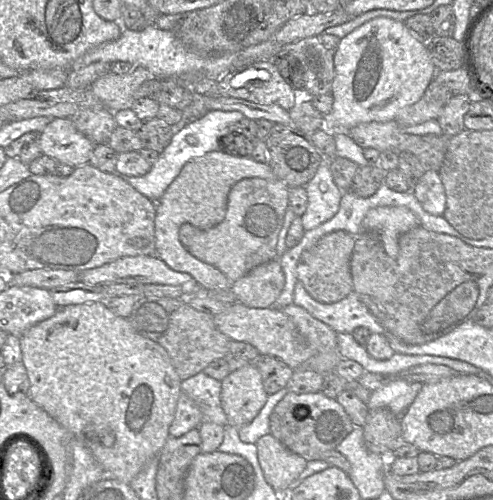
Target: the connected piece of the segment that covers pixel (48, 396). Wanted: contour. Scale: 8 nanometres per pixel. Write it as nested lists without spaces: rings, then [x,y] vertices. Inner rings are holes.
[[[85,302],[58,308],[53,316],[31,326],[20,336],[20,347],[22,363],[29,379],[27,395],[84,445],[108,477],[129,484],[150,459],[158,457],[169,437],[169,427],[175,417],[182,382],[172,365],[168,352],[160,344],[139,334],[128,319],[112,312],[106,302]]]

